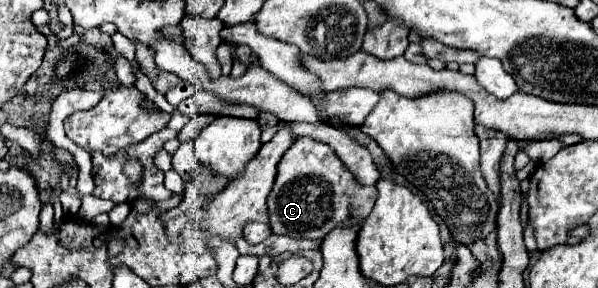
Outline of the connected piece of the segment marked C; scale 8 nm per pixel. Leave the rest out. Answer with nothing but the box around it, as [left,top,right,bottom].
[268,137,376,239]

